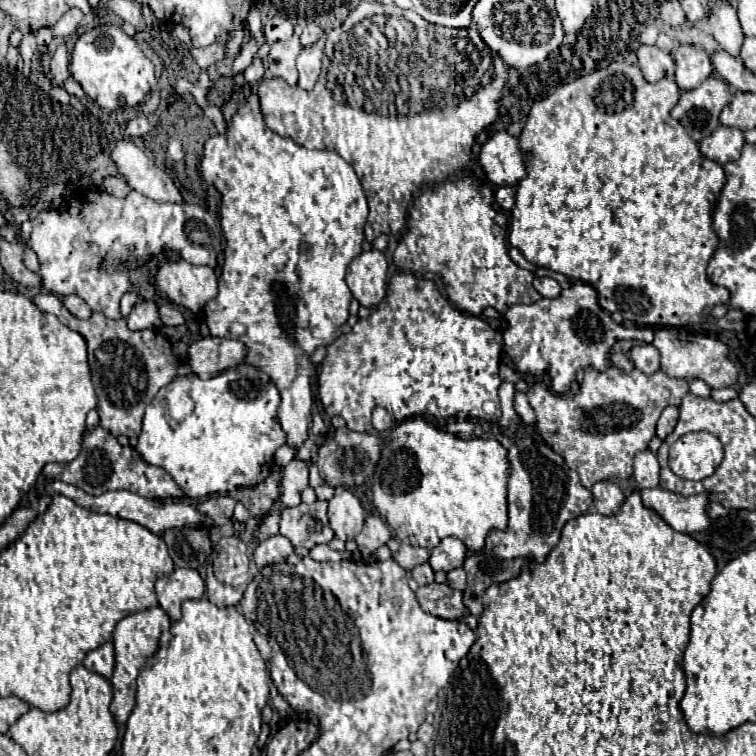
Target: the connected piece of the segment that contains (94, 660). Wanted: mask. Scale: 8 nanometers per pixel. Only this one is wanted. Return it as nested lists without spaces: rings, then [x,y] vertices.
[[[107,641],[107,643],[99,645],[97,649],[89,651],[87,657],[83,659],[83,665],[93,673],[103,675],[105,679],[111,679],[113,665],[115,665],[115,647],[113,647],[113,643]]]

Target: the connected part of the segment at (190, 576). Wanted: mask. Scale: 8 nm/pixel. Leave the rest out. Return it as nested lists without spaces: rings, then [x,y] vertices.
[[[181,567],[175,569],[171,575],[159,577],[155,583],[157,599],[163,611],[177,621],[181,617],[181,603],[187,599],[199,599],[205,593],[205,581],[201,579],[197,569]]]

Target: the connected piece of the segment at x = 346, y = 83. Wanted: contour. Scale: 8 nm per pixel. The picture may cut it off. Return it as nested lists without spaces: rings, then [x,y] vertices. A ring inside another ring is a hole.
[[[365,1],[351,11],[345,23],[327,39],[327,43],[333,43],[333,57],[329,57],[329,67],[325,69],[325,75],[321,73],[321,79],[313,91],[289,87],[283,79],[263,79],[257,85],[257,95],[261,99],[261,109],[269,129],[281,137],[291,137],[295,143],[307,149],[333,149],[349,165],[353,165],[369,201],[369,217],[365,227],[365,237],[369,241],[381,233],[400,233],[407,221],[407,207],[421,185],[429,181],[445,181],[447,177],[465,169],[475,137],[497,119],[499,99],[507,79],[507,65],[483,43],[475,25],[469,29],[447,29],[413,15],[415,13]],[[331,67],[341,67],[345,75],[337,75],[335,71],[331,73]],[[391,95],[401,95],[401,107],[391,107],[387,115],[379,115],[363,107],[393,105]],[[411,105],[419,105],[417,111],[421,113],[407,115],[405,111],[415,111]]]

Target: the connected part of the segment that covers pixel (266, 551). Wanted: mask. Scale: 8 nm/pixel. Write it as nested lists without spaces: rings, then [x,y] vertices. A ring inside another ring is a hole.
[[[277,533],[277,535],[261,541],[257,545],[257,549],[253,551],[253,557],[255,557],[257,565],[273,565],[273,563],[285,561],[291,553],[293,553],[291,541]]]

